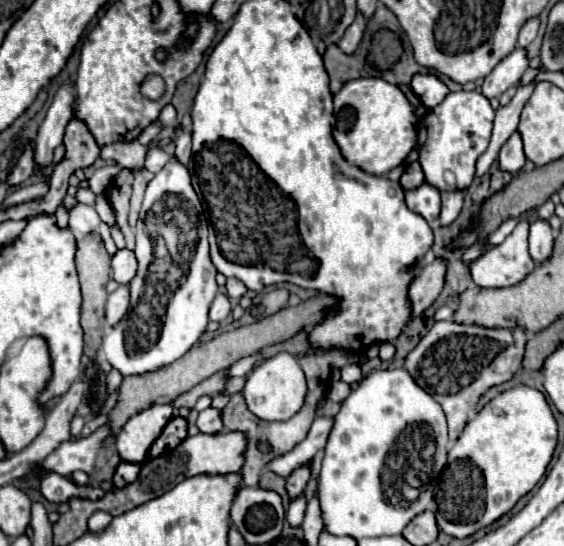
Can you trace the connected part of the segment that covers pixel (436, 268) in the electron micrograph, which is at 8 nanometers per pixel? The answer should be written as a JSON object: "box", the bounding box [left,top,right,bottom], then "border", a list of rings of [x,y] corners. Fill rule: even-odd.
{"box":[408,259,446,319],"border":[[[434,259],[430,265],[422,265],[416,271],[416,277],[412,279],[408,287],[408,301],[412,305],[412,319],[422,315],[440,295],[442,283],[444,283],[446,265],[440,259]]]}

